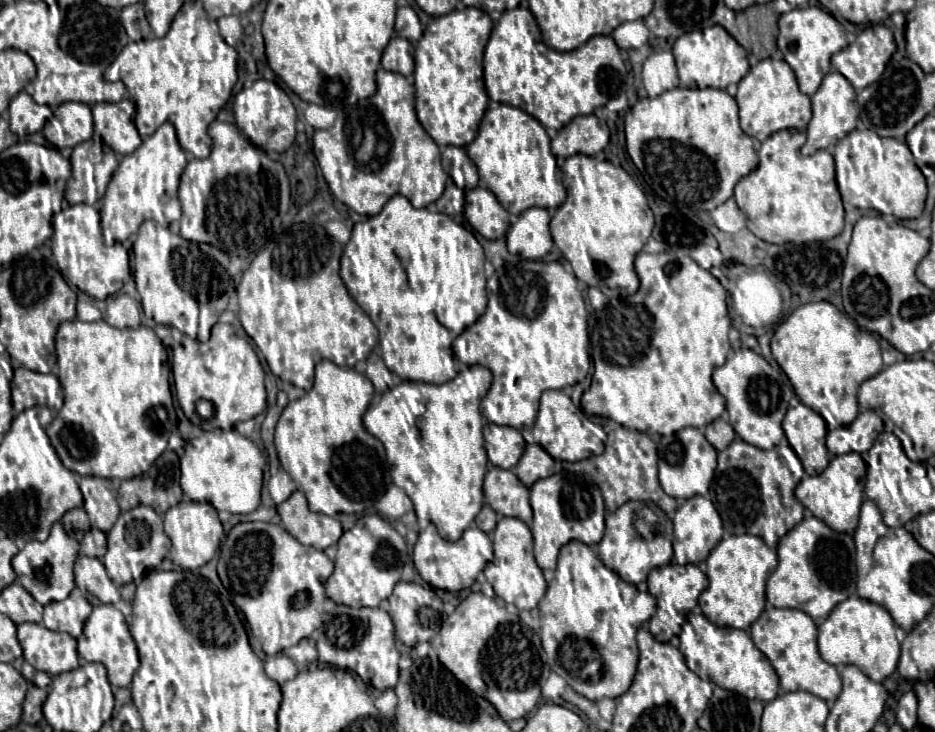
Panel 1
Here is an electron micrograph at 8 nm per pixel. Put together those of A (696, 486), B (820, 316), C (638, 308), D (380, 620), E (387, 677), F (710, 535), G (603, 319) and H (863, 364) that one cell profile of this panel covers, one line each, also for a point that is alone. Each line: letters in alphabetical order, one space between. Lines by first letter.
A
B H
C G
D E
F

